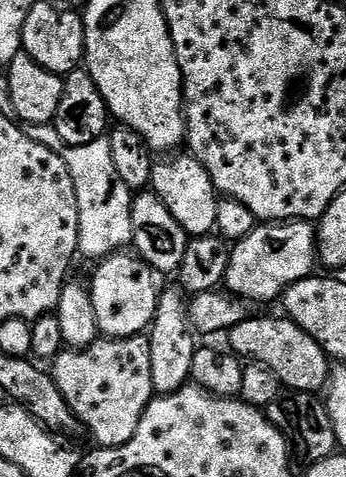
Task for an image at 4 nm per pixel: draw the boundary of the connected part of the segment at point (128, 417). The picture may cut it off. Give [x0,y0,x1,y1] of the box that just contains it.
[51,334,155,449]

